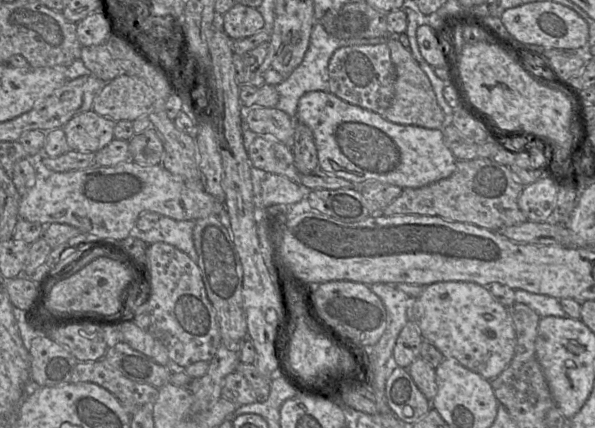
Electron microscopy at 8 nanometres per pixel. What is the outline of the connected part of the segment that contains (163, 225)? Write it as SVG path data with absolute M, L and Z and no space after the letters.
M160 216L158 222L151 230L143 232L134 227L130 236L137 237L148 245L156 242L172 245L187 254L197 264L198 256L192 239L195 221L179 221L166 216Z

